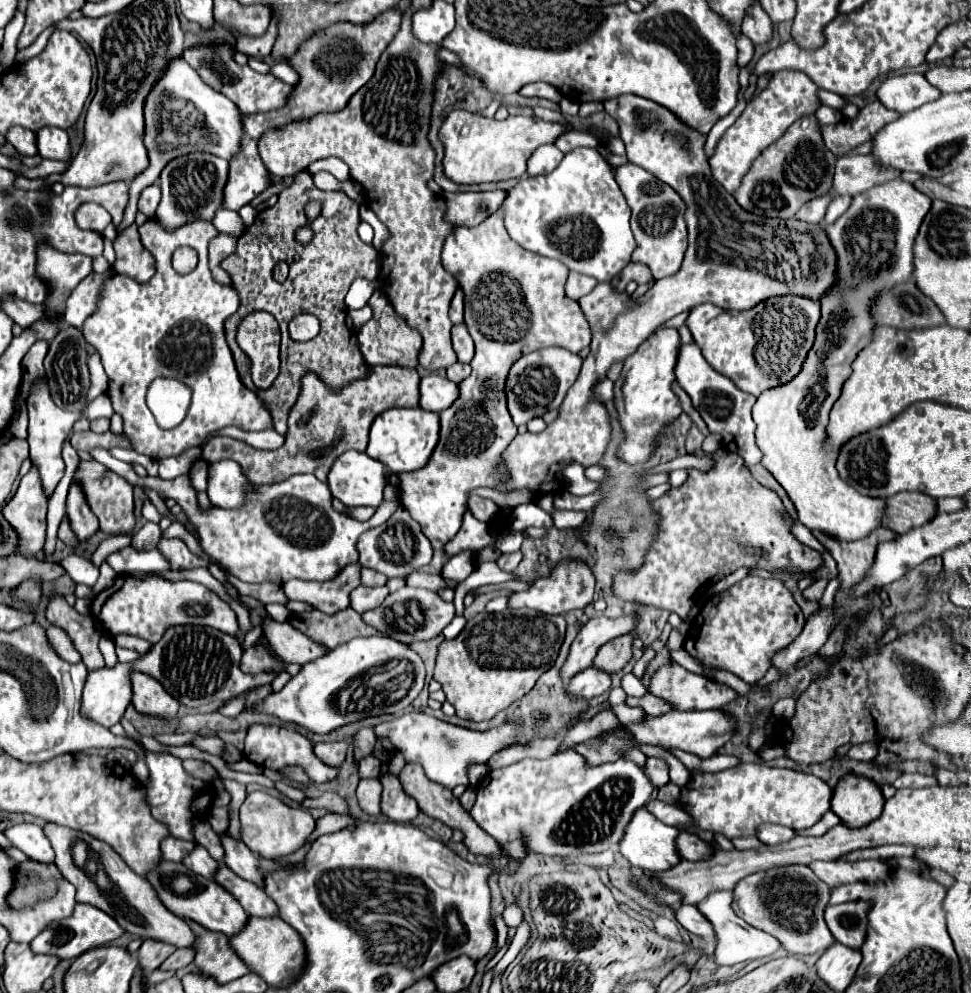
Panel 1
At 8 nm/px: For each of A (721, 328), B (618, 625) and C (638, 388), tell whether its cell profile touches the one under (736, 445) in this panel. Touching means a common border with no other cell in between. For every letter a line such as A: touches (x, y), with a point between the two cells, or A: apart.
A: touches (721, 372)
B: apart
C: touches (676, 363)

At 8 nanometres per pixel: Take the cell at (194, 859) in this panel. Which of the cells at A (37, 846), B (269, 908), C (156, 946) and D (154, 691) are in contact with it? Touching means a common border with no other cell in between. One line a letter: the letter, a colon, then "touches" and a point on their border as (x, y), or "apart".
A: apart
B: touches (217, 870)
C: apart
D: apart

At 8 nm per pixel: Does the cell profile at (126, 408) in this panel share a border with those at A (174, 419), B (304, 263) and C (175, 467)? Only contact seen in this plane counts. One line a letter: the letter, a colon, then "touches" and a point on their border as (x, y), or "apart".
A: touches (153, 414)
B: touches (228, 343)
C: touches (181, 454)

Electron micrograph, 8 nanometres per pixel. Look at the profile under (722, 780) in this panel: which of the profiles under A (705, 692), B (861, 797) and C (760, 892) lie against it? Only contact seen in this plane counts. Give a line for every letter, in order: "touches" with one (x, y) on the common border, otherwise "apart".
A: apart
B: touches (830, 799)
C: apart

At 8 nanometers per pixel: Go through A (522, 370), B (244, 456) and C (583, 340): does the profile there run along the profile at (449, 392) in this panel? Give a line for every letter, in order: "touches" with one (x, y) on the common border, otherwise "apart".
A: apart
B: touches (419, 392)
C: touches (454, 401)

